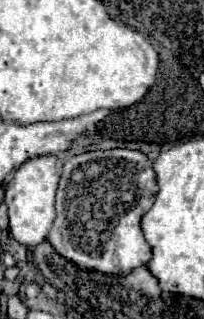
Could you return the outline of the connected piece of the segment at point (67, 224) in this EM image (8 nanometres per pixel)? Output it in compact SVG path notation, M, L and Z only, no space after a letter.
M93 150L73 156L63 166L63 176L57 188L57 218L49 230L49 244L75 266L101 274L129 274L139 266L147 266L151 246L143 236L141 218L149 212L159 192L153 162L137 150Z

